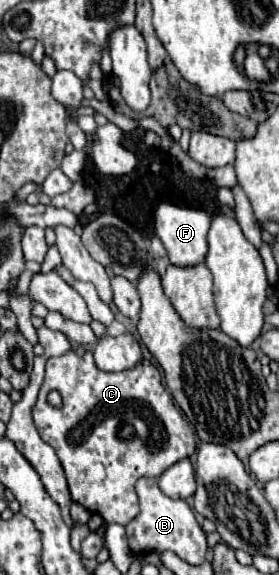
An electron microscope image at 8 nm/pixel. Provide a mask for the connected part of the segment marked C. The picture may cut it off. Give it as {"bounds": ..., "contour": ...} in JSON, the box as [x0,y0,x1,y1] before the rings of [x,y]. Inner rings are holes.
{"bounds":[33,352,195,524],"contour":[[[67,352],[57,358],[49,358],[45,366],[45,382],[39,390],[39,398],[33,406],[33,422],[41,438],[57,452],[73,502],[81,504],[93,514],[101,514],[107,524],[127,524],[139,514],[139,502],[135,494],[135,482],[141,476],[161,476],[175,462],[189,458],[195,452],[195,430],[185,420],[183,412],[175,406],[171,394],[161,382],[159,370],[151,362],[139,362],[131,370],[117,374],[103,372],[93,362],[93,352],[79,356]],[[59,390],[63,406],[53,408],[47,404],[47,392]]]}

